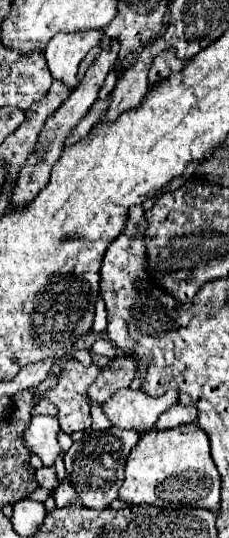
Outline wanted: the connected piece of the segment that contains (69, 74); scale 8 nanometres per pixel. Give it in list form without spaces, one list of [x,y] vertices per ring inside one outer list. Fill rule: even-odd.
[[[104,29],[54,35],[46,45],[46,63],[50,67],[52,77],[64,81],[70,87],[76,87],[78,65],[92,47],[100,47],[102,37],[104,37]]]

